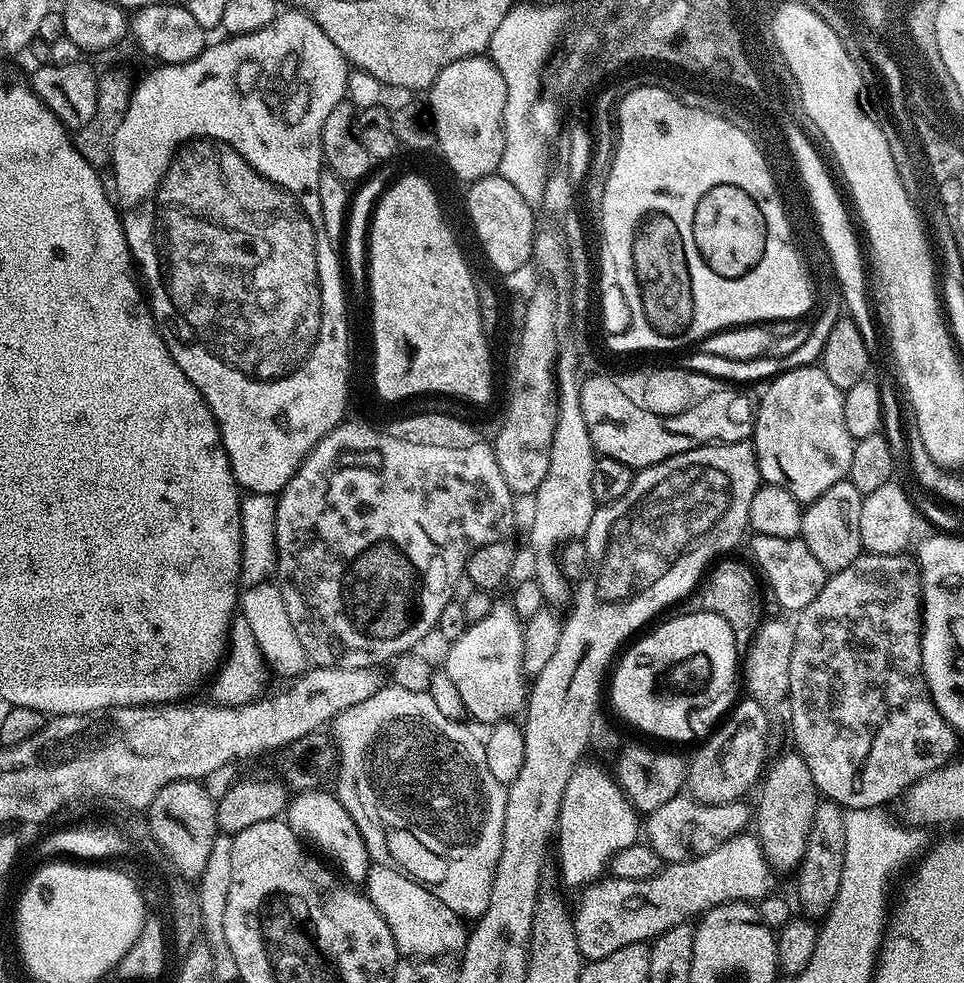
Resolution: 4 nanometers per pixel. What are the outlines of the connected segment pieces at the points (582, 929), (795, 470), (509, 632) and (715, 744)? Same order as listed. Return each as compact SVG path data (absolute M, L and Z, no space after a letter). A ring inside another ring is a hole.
M739 834L732 836L722 846L710 850L710 854L684 860L680 864L661 867L657 875L641 880L630 878L601 878L583 889L580 909L574 912L578 925L580 952L585 961L604 959L631 943L651 941L670 931L676 924L683 924L699 917L709 908L729 902L759 902L769 895L768 864L764 861L765 849L755 835Z
M792 368L784 372L776 381L767 385L764 397L758 400L754 447L760 465L760 475L767 483L783 484L802 502L817 500L830 486L845 479L850 470L853 439L846 430L846 417L842 414L844 392L830 378L826 378L823 368Z
M497 603L486 618L469 623L464 633L451 641L449 648L452 649L448 652L448 661L442 664L443 671L448 673L450 681L457 687L463 709L486 726L515 717L515 712L525 707L525 631L515 607L511 603Z
M744 698L733 710L732 717L693 756L690 756L687 795L697 804L735 804L744 798L751 790L752 783L757 783L762 772L760 766L766 748L764 742L768 716L769 709L750 698Z

